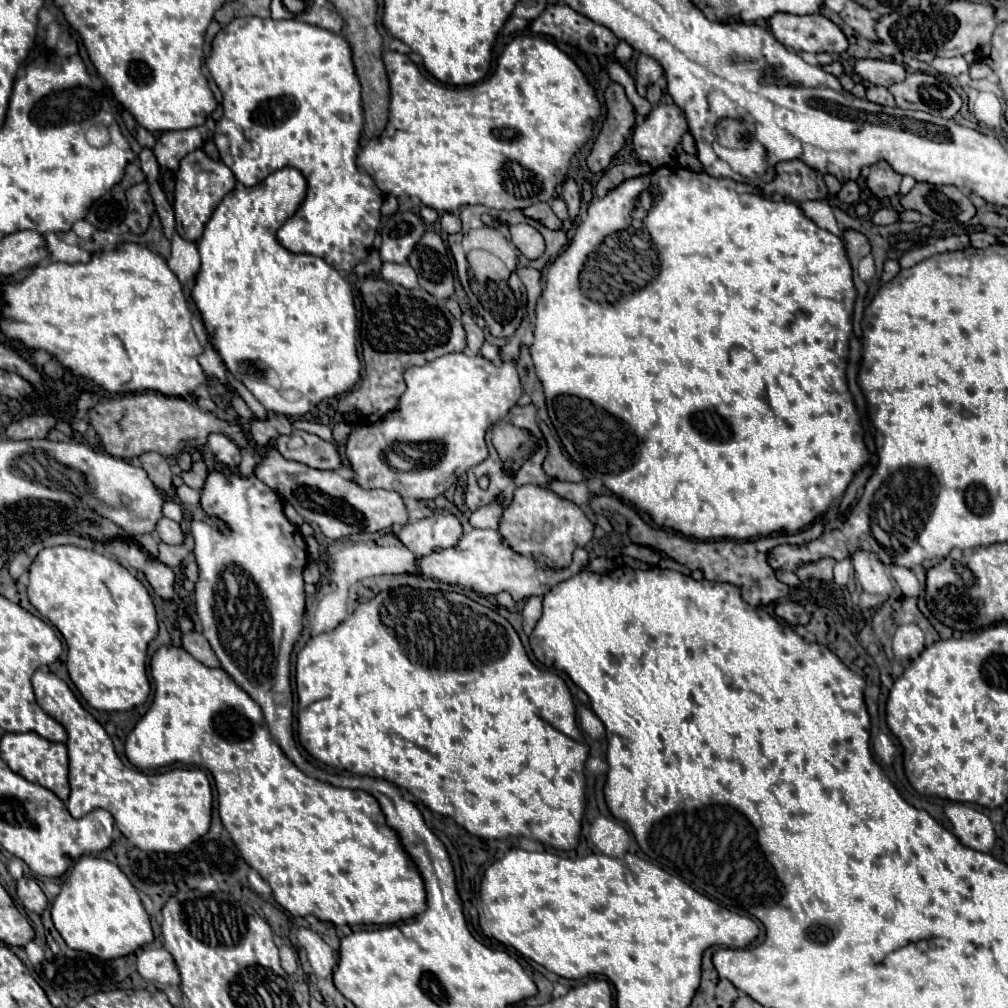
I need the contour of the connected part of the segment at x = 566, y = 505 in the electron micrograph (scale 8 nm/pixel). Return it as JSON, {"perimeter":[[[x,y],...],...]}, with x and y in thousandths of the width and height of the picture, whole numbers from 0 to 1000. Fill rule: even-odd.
{"perimeter":[[[521,480],[511,486],[507,502],[499,506],[495,528],[511,548],[531,554],[547,563],[563,563],[566,560],[568,546],[578,544],[588,534],[588,524],[590,520],[572,500],[555,494],[539,482]]]}

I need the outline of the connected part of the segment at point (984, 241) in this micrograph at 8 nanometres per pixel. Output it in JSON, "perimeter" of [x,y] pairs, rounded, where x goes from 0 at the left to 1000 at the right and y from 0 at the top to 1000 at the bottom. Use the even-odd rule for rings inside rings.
{"perimeter":[[[978,229],[962,231],[961,236],[964,244],[970,247],[980,245],[989,240],[987,234]]]}

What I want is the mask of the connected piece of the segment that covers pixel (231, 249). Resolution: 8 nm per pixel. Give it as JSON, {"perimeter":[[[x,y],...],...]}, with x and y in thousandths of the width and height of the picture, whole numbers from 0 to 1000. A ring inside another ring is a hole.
{"perimeter":[[[285,165],[273,169],[261,179],[261,183],[227,190],[213,206],[199,238],[195,240],[199,268],[191,284],[191,298],[211,333],[211,341],[229,371],[239,377],[265,407],[281,413],[303,413],[311,409],[320,395],[348,387],[358,369],[354,341],[350,349],[354,308],[346,280],[320,256],[291,252],[275,240],[275,228],[295,210],[303,190],[305,179],[295,167]],[[289,387],[293,387],[293,397],[281,393],[281,389]]]}

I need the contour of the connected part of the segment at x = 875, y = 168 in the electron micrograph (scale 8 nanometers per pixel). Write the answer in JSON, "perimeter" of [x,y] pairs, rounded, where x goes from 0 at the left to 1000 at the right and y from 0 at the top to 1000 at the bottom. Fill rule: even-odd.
{"perimeter":[[[878,159],[862,165],[860,185],[870,196],[892,192],[892,183],[894,183],[894,173],[890,173]]]}

